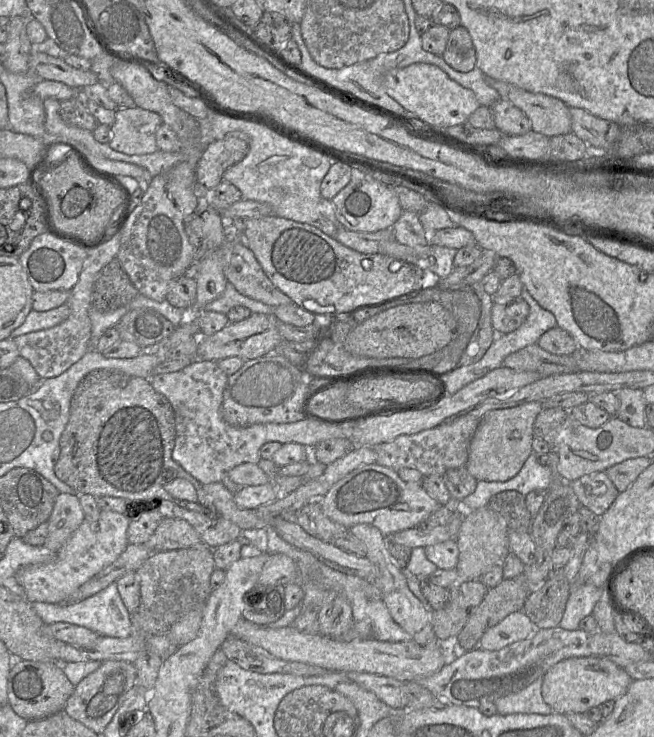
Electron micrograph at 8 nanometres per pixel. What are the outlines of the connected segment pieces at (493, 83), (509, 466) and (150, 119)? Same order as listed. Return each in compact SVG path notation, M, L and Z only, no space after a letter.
M485 75L485 81L506 100L519 108L530 120L532 131L547 137L572 132L569 107L561 100L540 93L532 93L515 85Z
M533 401L506 409L487 412L481 419L469 446L468 472L477 481L508 481L516 476L532 451L533 426L543 410L542 402Z
M137 106L118 108L108 144L127 155L151 154L158 150L155 135L162 123L161 116L155 112Z

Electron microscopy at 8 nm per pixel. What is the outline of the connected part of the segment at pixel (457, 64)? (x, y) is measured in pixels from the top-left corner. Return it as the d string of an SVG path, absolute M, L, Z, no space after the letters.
M462 25L450 30L443 54L444 61L454 70L467 73L476 67L476 51L468 30Z

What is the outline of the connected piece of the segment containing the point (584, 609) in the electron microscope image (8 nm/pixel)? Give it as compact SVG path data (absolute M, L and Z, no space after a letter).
M578 581L570 583L570 595L559 627L568 630L578 630L580 621L591 615L595 604L604 597L602 587L585 584Z

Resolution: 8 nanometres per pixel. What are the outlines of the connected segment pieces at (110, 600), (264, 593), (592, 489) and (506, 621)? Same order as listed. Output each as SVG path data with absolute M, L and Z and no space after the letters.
M116 582L76 603L34 602L31 605L46 625L66 622L85 627L100 636L112 638L127 638L133 633L132 617L121 599Z
M256 585L243 600L242 617L259 626L268 626L286 612L284 585Z
M595 472L570 482L581 506L597 517L602 516L619 495L617 488L605 472Z
M523 611L509 614L481 637L478 648L497 651L512 643L525 640L536 631L535 625Z

